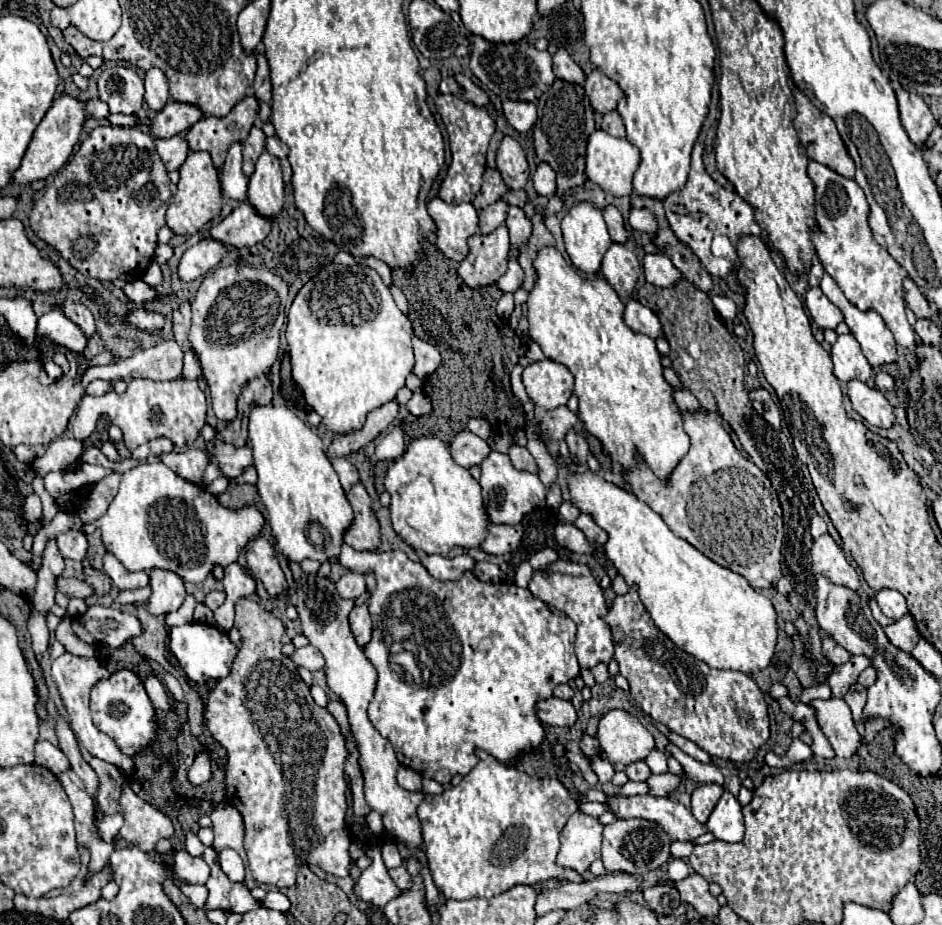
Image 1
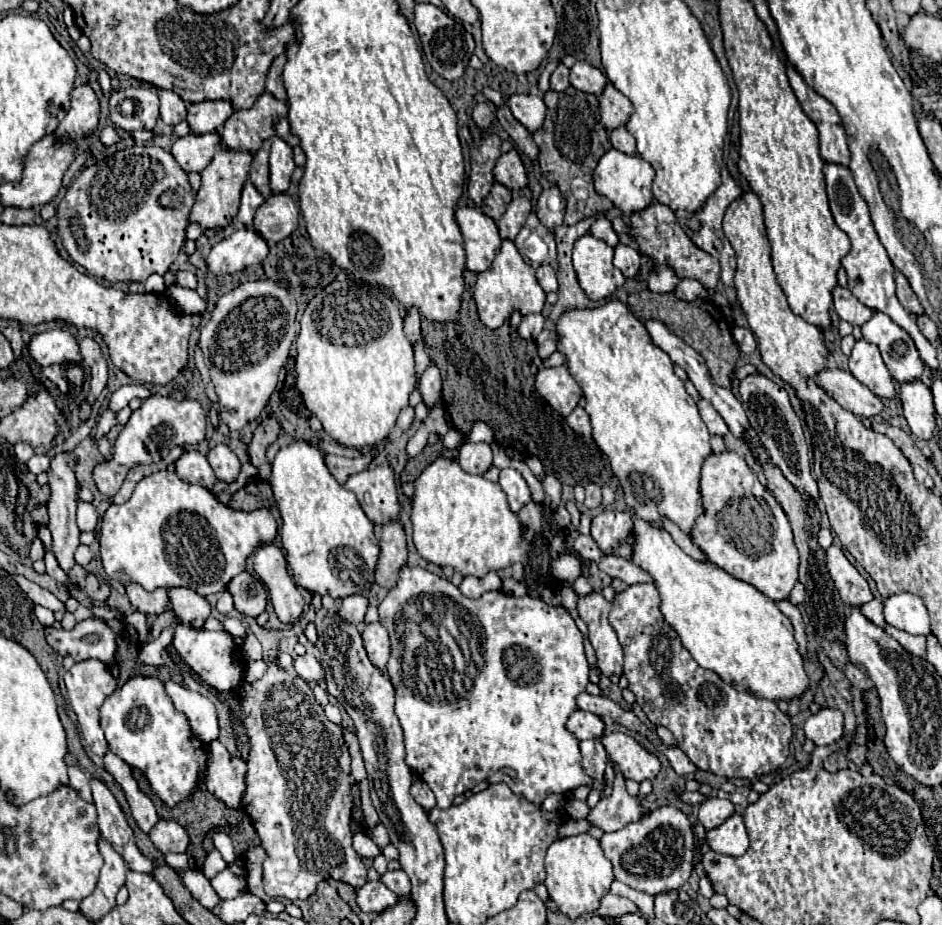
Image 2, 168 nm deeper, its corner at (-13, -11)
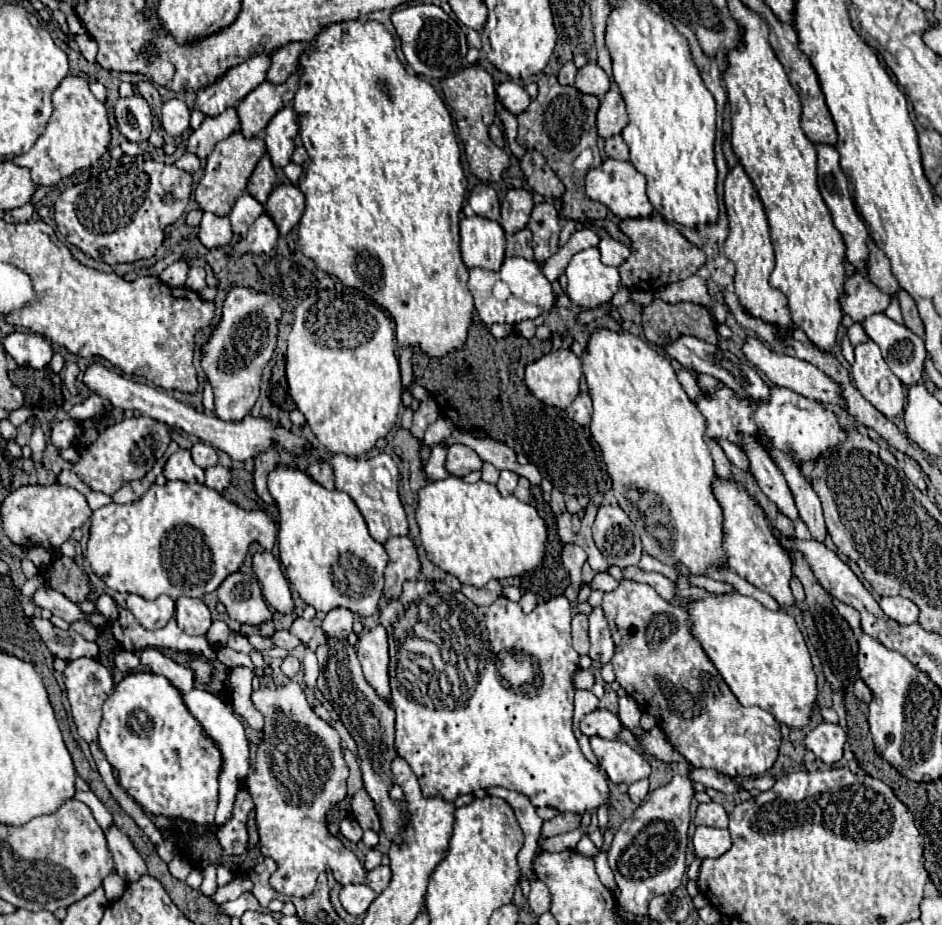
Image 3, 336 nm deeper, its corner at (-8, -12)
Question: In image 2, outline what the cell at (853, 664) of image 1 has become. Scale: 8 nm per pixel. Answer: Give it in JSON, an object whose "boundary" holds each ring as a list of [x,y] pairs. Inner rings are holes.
{"boundary":[[[821,709],[805,721],[805,735],[815,745],[833,745],[843,737],[843,713],[837,709]]]}

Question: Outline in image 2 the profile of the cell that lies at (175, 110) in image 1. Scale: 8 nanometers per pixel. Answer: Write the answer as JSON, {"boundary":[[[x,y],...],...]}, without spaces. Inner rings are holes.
{"boundary":[[[225,99],[215,101],[201,101],[191,103],[187,113],[187,123],[191,125],[191,131],[197,135],[217,131],[231,115],[233,115],[233,103]]]}

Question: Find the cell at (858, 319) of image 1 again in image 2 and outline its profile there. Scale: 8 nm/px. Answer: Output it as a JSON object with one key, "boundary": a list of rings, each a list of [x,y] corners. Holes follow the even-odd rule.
{"boundary":[[[875,313],[861,329],[863,339],[879,347],[895,381],[915,381],[923,375],[925,363],[921,361],[913,339],[885,313]]]}

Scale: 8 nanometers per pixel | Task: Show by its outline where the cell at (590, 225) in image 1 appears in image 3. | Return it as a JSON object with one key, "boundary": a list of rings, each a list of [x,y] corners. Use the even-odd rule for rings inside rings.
{"boundary":[[[586,248],[572,256],[568,268],[568,298],[582,308],[596,308],[612,300],[620,288],[618,268],[600,262],[598,248]]]}

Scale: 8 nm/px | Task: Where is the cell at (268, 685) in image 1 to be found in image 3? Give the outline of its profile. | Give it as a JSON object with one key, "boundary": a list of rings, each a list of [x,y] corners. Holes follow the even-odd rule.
{"boundary":[[[288,682],[284,686],[260,686],[252,692],[252,702],[264,716],[264,730],[256,746],[254,772],[246,778],[246,786],[256,808],[260,850],[264,856],[270,856],[278,864],[276,872],[270,876],[270,886],[284,896],[306,898],[316,886],[316,876],[326,870],[330,870],[334,878],[344,886],[364,884],[366,872],[356,854],[344,848],[344,844],[328,832],[328,814],[338,802],[344,800],[348,778],[348,766],[342,756],[338,732],[314,714],[298,682]]]}

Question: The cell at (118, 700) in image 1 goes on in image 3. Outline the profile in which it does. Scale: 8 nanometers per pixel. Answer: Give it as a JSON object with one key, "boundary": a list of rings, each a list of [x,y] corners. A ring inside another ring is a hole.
{"boundary":[[[152,672],[124,676],[102,706],[98,744],[118,770],[120,786],[146,812],[214,824],[222,754],[192,718],[180,692],[164,676]]]}

